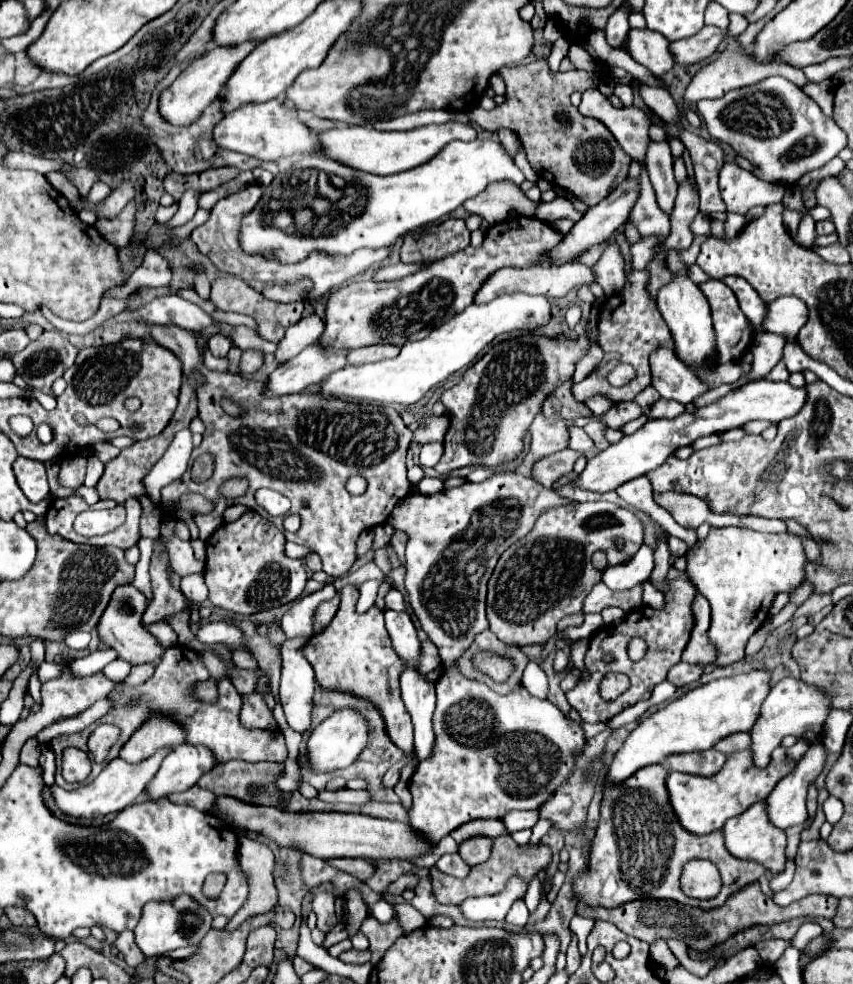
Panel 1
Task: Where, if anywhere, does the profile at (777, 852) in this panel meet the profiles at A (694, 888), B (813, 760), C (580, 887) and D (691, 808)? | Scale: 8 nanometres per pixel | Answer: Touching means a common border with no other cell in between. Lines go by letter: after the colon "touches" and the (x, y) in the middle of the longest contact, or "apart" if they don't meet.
A: apart
B: touches (769, 818)
C: touches (740, 857)
D: touches (743, 812)

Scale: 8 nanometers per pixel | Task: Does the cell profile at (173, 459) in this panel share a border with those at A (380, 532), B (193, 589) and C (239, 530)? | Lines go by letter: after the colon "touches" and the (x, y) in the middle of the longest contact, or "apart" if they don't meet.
A: apart
B: apart
C: apart

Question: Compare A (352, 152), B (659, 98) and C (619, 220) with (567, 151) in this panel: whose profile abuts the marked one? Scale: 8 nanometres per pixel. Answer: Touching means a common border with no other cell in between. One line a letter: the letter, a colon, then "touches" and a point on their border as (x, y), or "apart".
A: touches (474, 125)
B: apart
C: touches (609, 192)

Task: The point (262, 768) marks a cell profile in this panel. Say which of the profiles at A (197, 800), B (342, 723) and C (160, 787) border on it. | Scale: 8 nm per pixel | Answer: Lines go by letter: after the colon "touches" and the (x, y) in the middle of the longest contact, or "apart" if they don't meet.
A: touches (207, 789)
B: apart
C: touches (205, 773)

